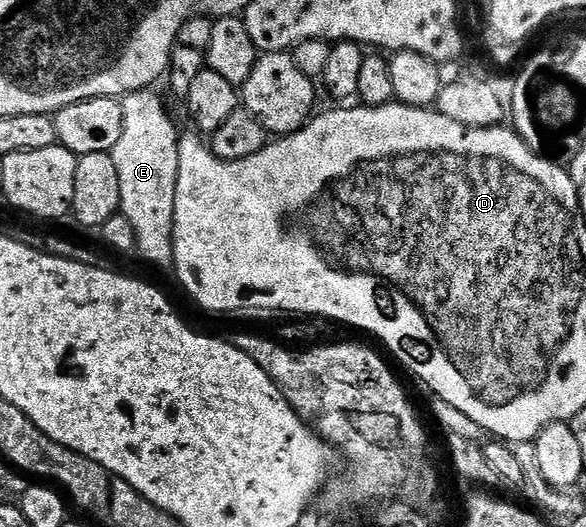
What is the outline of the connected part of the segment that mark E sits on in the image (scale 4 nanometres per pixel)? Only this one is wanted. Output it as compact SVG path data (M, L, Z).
M153 90L130 92L121 100L123 106L123 134L112 150L115 170L119 170L120 215L135 226L137 239L136 251L141 252L145 260L150 260L157 268L169 268L173 262L173 223L175 222L175 198L177 197L177 179L179 178L179 131L165 110L160 98Z

